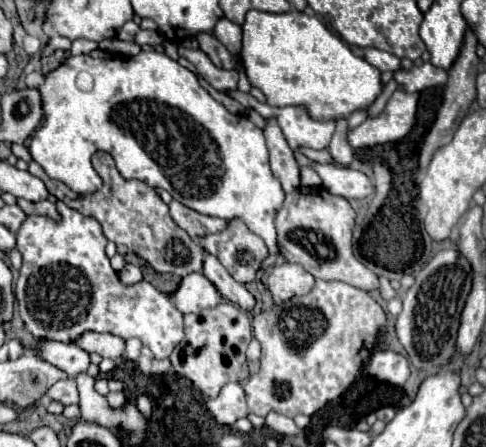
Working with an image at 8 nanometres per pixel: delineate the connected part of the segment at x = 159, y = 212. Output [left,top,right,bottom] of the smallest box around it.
[29,152,203,276]

